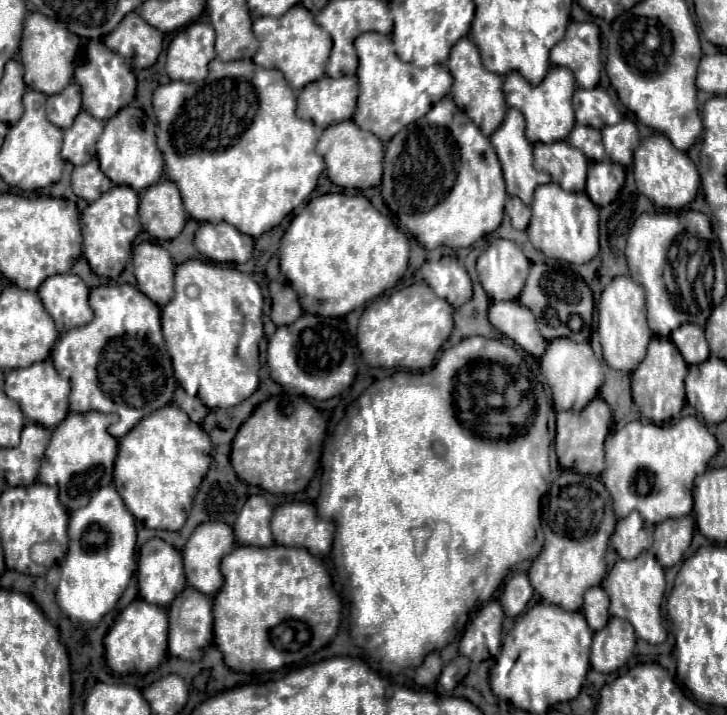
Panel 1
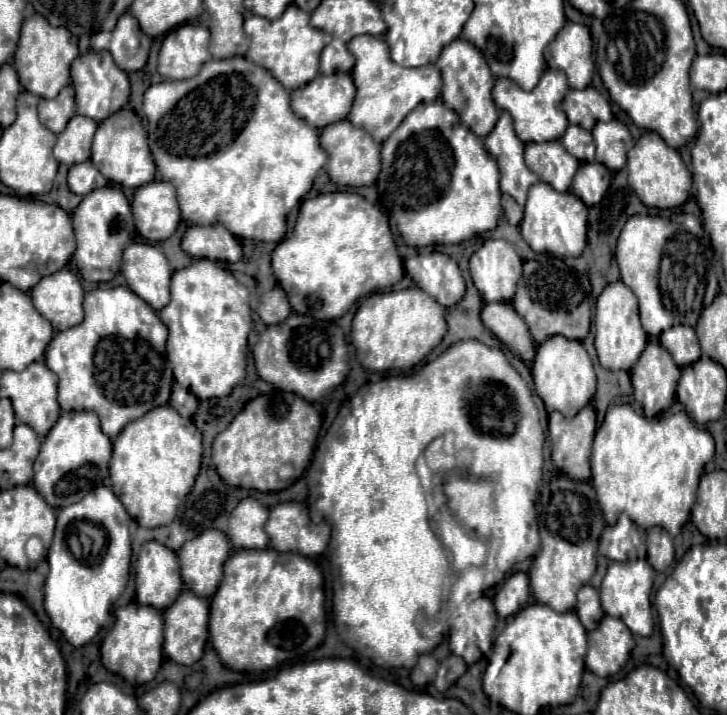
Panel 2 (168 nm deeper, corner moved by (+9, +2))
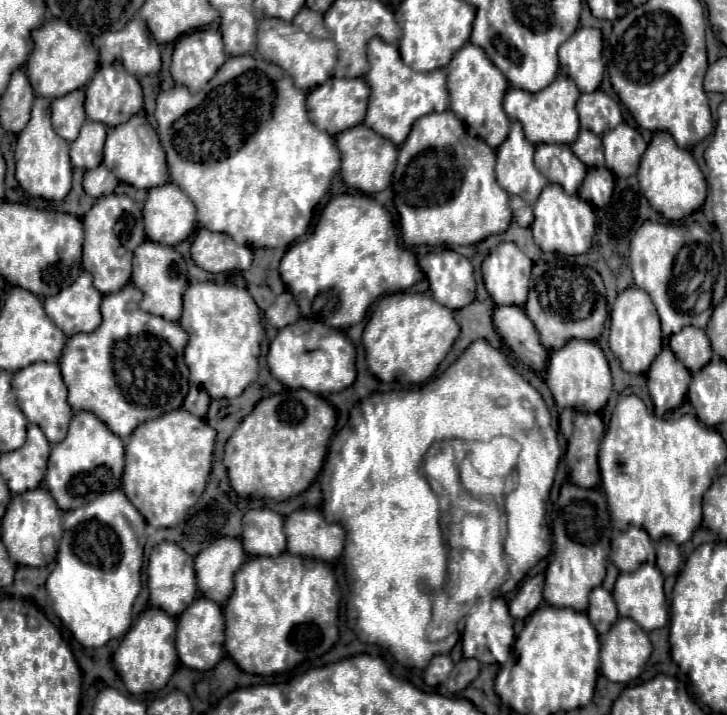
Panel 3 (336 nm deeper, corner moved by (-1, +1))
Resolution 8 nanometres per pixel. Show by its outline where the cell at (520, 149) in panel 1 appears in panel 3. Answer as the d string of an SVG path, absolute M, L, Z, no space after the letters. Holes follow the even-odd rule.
M512 122L508 140L496 148L496 176L500 186L510 196L520 196L528 204L534 204L546 186L546 178L534 166L534 144L528 144L520 122Z

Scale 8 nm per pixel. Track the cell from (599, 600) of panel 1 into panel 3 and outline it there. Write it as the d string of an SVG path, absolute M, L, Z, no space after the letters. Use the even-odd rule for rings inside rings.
M596 586L590 592L590 606L588 606L588 618L592 620L594 628L598 630L598 634L608 632L608 628L614 624L614 620L618 618L616 612L616 604L614 598L608 590L604 590L602 586Z

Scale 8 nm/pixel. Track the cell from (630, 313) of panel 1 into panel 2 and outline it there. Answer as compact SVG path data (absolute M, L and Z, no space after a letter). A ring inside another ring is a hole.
M622 281L606 285L606 289L600 293L596 301L596 353L600 359L600 365L606 369L632 369L632 365L638 361L646 347L646 331L640 325L640 315L638 315L638 299L626 287Z

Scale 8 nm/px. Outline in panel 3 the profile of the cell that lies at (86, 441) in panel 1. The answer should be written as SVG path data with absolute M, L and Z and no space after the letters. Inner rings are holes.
M92 412L74 414L68 434L60 444L52 446L48 458L48 470L44 484L54 496L60 510L74 510L88 504L96 496L120 488L120 476L124 470L124 444L122 440L108 430L108 426L92 416Z

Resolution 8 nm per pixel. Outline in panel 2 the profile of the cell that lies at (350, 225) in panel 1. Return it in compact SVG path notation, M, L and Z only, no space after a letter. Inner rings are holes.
M336 191L336 193L326 193L326 195L318 195L318 197L306 199L306 201L302 203L292 233L288 233L288 235L278 243L278 247L276 247L274 253L272 253L272 271L274 271L274 277L278 279L280 287L286 291L288 301L290 301L294 313L298 313L298 315L312 315L314 319L326 319L326 321L340 319L360 297L370 295L370 293L376 293L376 291L382 291L382 289L386 289L386 287L392 287L392 285L396 285L396 283L404 277L404 265L402 265L402 259L400 259L400 255L398 255L398 249L396 249L396 245L394 245L394 237L392 237L392 231L390 231L390 225L388 225L388 217L386 217L376 205L368 203L362 195L358 195L358 193L340 193L340 191Z

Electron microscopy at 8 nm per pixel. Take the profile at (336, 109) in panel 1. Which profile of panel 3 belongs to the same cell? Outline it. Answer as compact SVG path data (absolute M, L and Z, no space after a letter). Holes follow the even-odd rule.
M330 78L328 82L316 86L308 98L306 98L306 108L308 108L308 118L320 128L326 130L330 136L336 136L344 132L346 128L352 128L364 120L366 114L366 104L368 104L368 84L362 78Z

